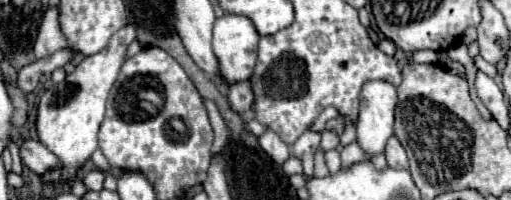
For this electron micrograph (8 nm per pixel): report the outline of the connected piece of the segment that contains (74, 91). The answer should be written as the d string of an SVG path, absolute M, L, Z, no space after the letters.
M133 24L123 26L121 30L117 30L117 34L113 34L109 44L101 52L93 56L85 56L77 64L75 72L67 74L65 82L55 84L41 94L39 114L37 114L37 136L39 136L39 142L43 142L53 154L57 154L63 164L61 170L53 170L41 176L45 182L65 184L69 178L73 178L79 172L79 168L95 152L97 132L105 116L105 102L107 102L109 90L113 88L113 82L117 80L117 74L127 58L127 46L135 38L137 38L135 26Z

